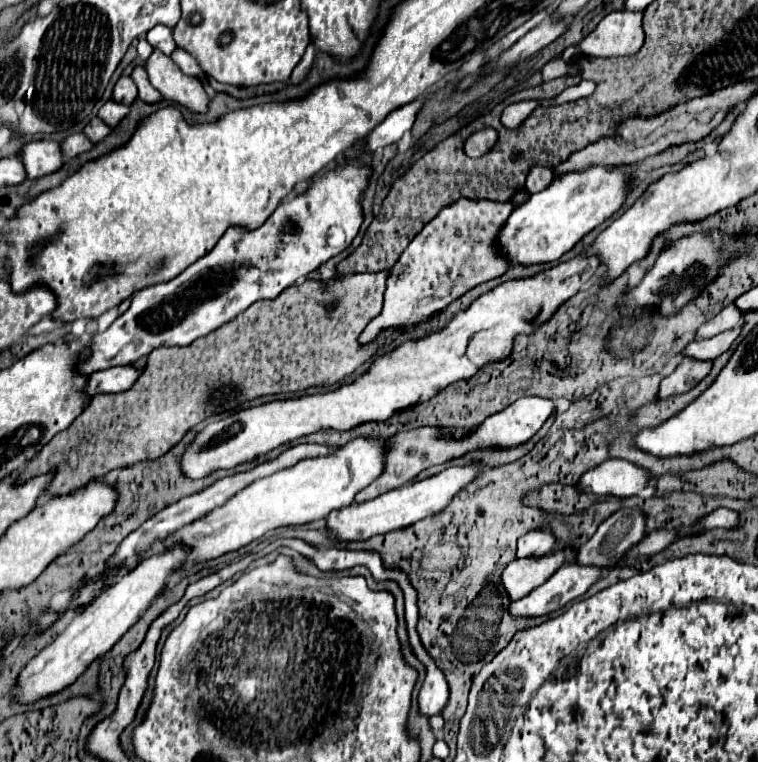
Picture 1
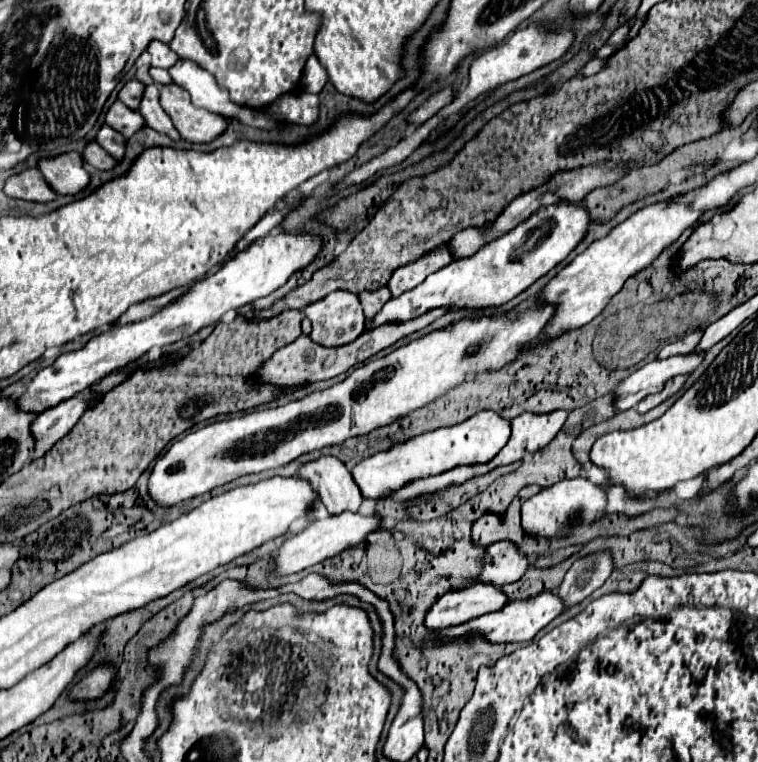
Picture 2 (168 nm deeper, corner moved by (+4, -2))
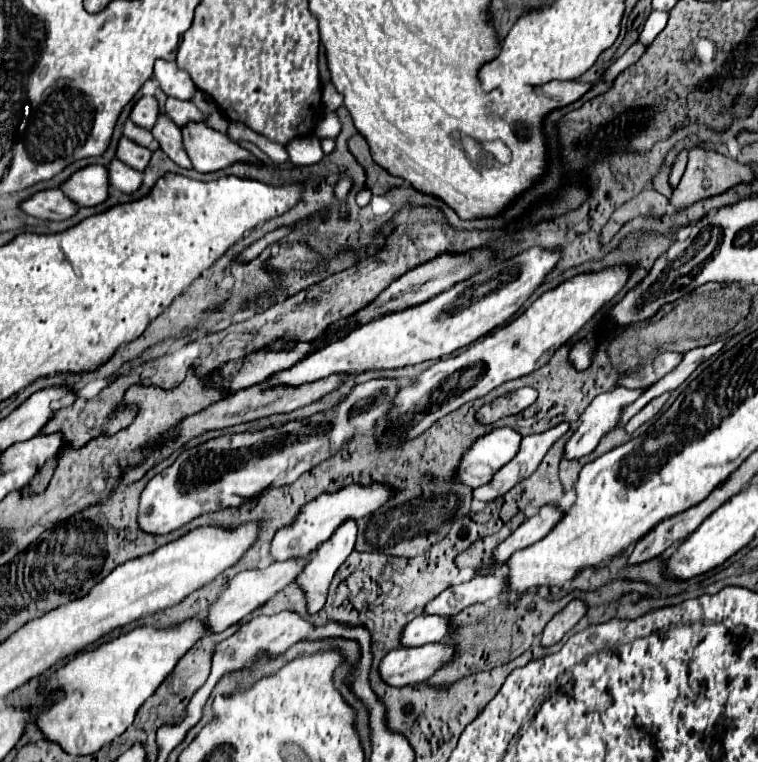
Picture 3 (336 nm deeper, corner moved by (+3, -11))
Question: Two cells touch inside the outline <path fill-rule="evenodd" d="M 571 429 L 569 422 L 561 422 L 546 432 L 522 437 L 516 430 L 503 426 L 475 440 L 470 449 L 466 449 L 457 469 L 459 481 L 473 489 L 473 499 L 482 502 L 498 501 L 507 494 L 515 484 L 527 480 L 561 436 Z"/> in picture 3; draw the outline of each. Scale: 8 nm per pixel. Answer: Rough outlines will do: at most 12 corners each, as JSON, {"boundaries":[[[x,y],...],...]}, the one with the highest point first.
{"boundaries":[[[561,422],[522,437],[518,454],[473,499],[498,501],[527,480],[561,436]],[[503,426],[475,440],[457,469],[470,489],[518,454],[522,435]]]}

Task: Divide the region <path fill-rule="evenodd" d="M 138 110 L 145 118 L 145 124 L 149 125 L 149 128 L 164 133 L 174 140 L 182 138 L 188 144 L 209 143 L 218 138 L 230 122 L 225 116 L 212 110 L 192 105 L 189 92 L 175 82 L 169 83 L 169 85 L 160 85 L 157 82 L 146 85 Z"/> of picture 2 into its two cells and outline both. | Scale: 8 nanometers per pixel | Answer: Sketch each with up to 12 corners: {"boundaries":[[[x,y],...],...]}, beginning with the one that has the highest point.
{"boundaries":[[[160,84],[146,85],[138,107],[145,124],[179,140],[160,104]],[[160,85],[160,104],[188,144],[209,143],[229,119],[192,105],[189,92]]]}

